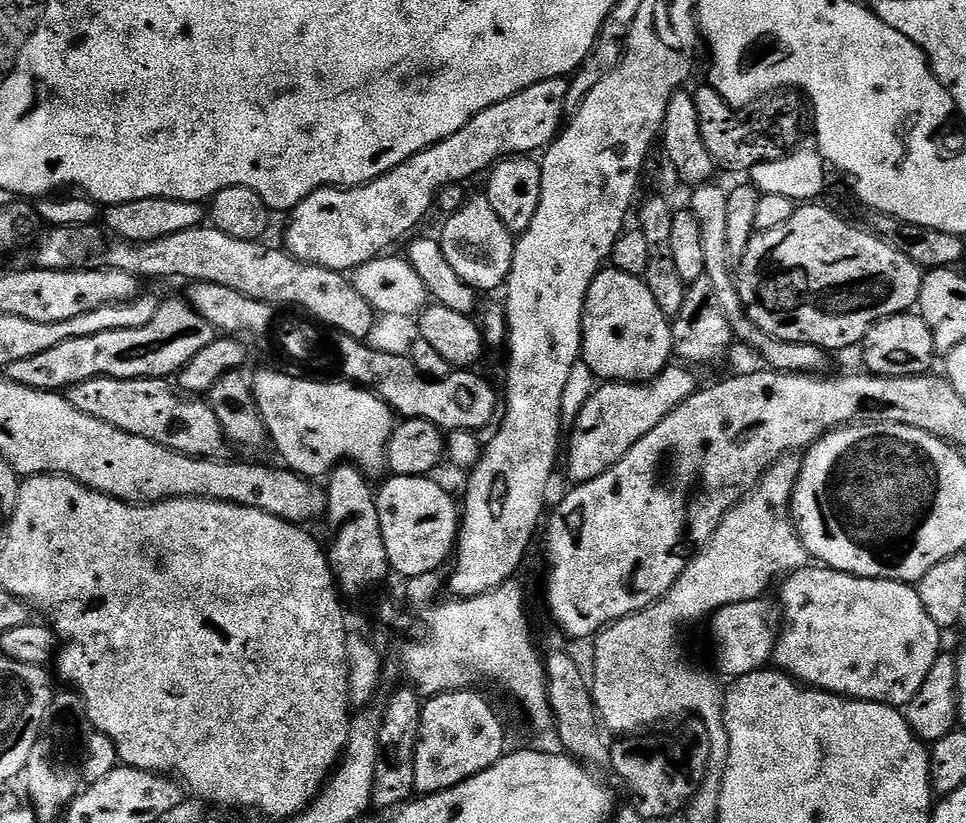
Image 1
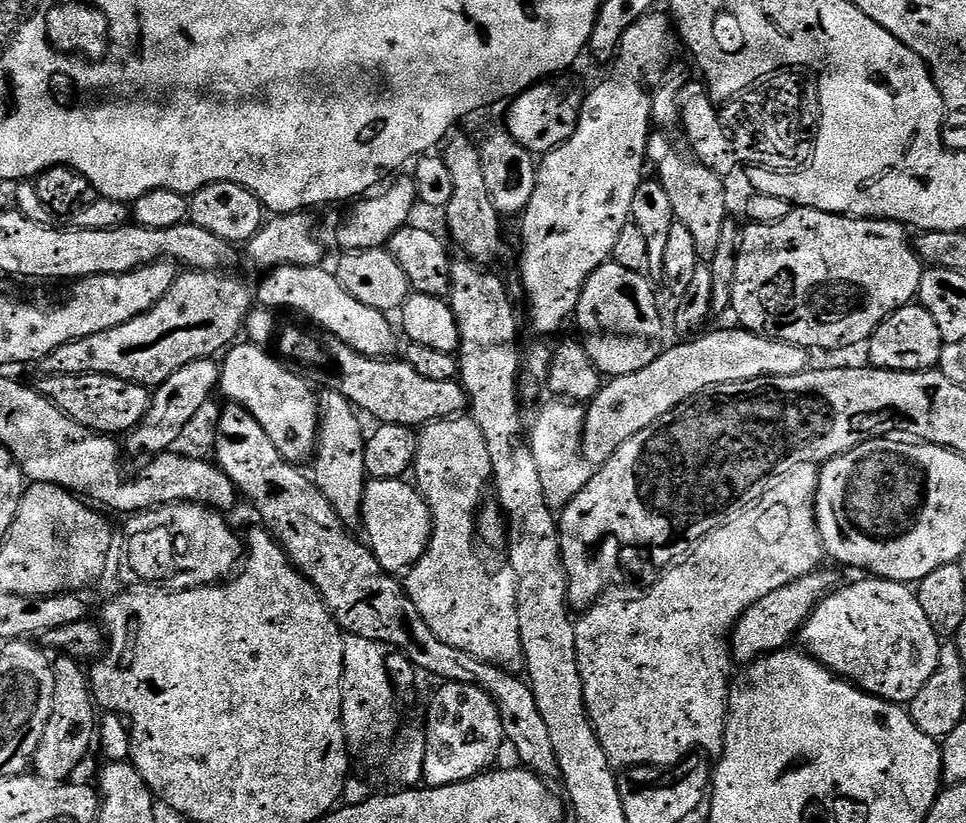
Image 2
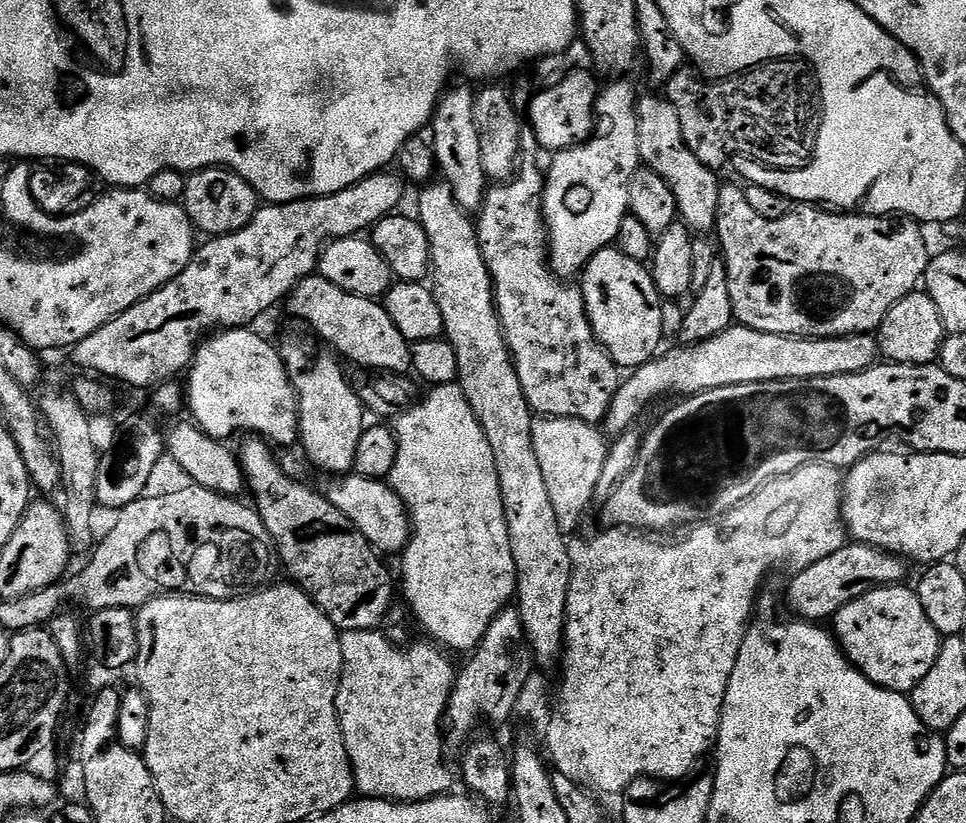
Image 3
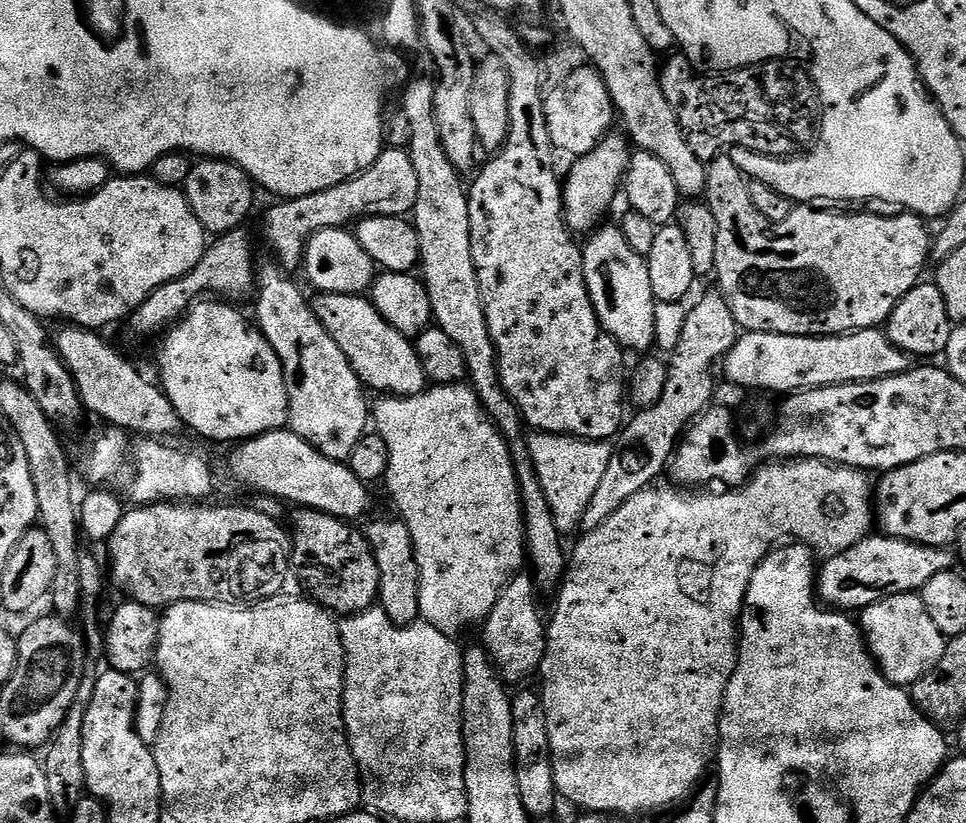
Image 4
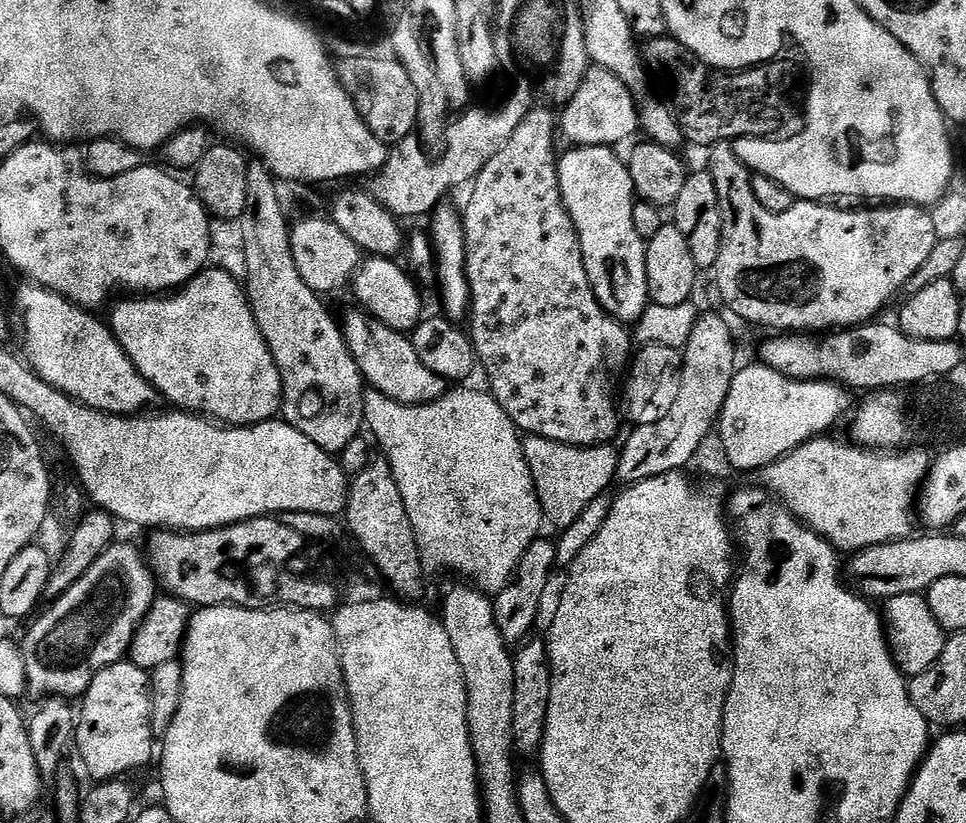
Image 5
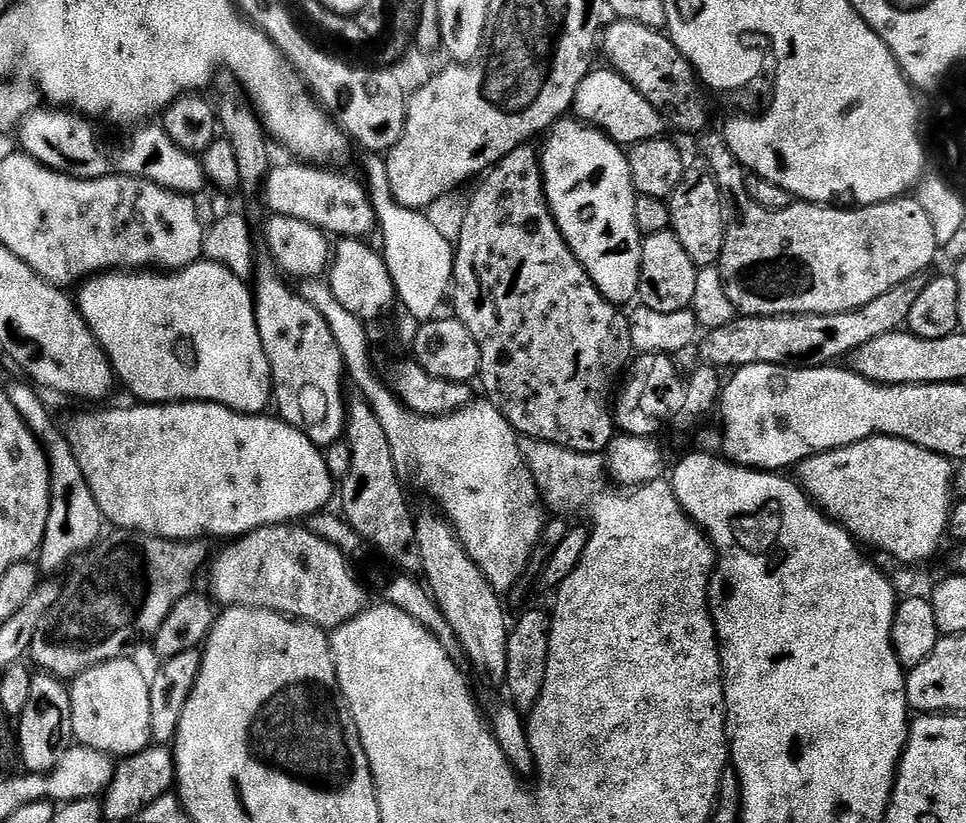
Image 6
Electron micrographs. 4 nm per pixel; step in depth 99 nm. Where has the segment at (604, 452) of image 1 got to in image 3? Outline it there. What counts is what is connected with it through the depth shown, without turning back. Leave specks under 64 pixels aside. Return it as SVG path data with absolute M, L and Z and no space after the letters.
M733 326L701 344L679 347L657 355L655 360L635 369L629 375L632 377L629 380L627 377L621 383L618 394L614 394L614 402L610 402L610 410L602 422L603 431L609 437L615 438L621 432L629 431L635 425L632 423L651 406L652 400L672 396L675 392L677 397L687 398L698 392L750 382L830 378L864 372L878 360L875 339L868 334L805 338L766 334L753 328Z

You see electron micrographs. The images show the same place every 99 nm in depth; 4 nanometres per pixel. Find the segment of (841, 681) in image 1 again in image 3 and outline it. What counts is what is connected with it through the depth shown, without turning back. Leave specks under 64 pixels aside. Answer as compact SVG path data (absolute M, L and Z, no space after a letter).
M904 587L875 588L854 598L854 602L842 606L842 610L838 610L834 617L834 635L849 662L867 680L891 692L911 694L914 686L918 686L918 682L926 678L930 666L934 666L934 658L938 658L942 637L934 630L934 626L930 626L930 618L926 618L926 610L922 610L922 602L915 591L911 587Z

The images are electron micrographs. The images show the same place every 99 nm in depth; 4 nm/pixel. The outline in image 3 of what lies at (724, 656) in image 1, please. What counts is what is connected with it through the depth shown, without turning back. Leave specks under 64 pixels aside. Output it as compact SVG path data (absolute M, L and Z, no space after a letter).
M848 542L842 550L826 554L822 562L814 562L809 568L799 569L788 588L788 608L793 617L809 622L828 622L842 606L854 602L862 594L875 588L887 588L901 583L905 561L892 552L883 552L869 544Z

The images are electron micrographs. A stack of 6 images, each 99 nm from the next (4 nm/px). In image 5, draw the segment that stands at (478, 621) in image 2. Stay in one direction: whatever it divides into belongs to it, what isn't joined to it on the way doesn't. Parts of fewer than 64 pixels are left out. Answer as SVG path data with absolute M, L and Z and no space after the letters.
M456 386L444 393L442 398L438 398L429 404L413 406L411 404L399 404L386 394L365 391L364 394L364 422L367 431L372 431L371 439L382 451L383 459L387 460L390 470L394 474L394 482L398 482L398 494L402 494L402 502L406 502L406 514L410 514L410 526L414 526L414 538L420 547L420 557L425 569L429 573L436 572L439 568L449 568L452 572L457 572L457 577L471 582L485 594L495 594L501 592L510 582L522 554L526 554L535 540L541 535L540 524L542 525L542 513L540 510L540 499L534 486L534 478L530 474L530 466L526 466L524 457L524 442L521 433L518 431L516 423L498 406L498 402L493 398L491 391L483 390L479 392L476 388L464 388L468 386Z

